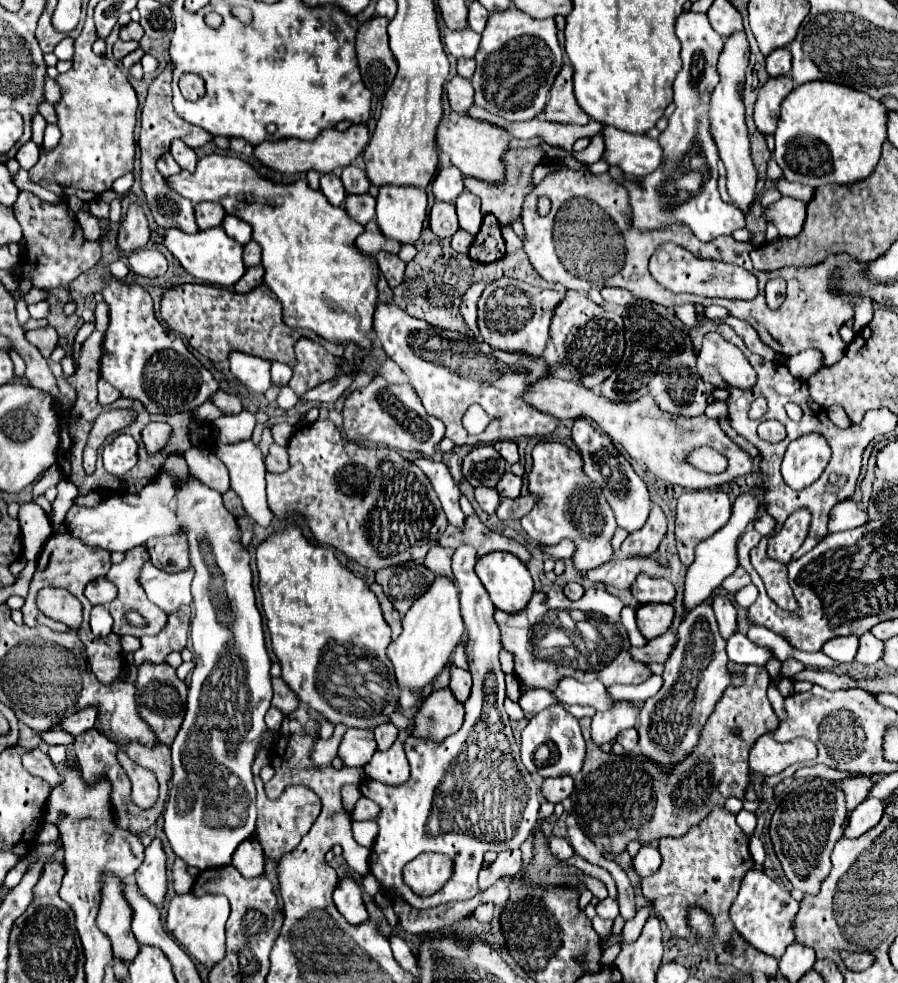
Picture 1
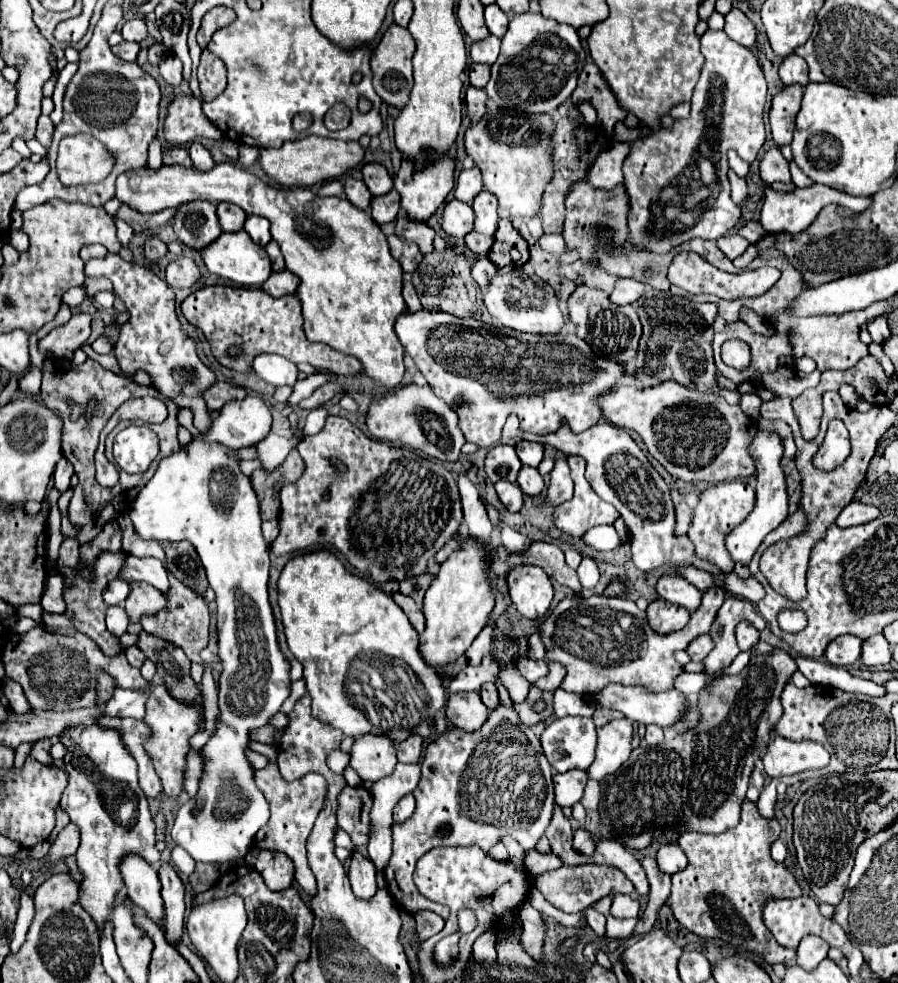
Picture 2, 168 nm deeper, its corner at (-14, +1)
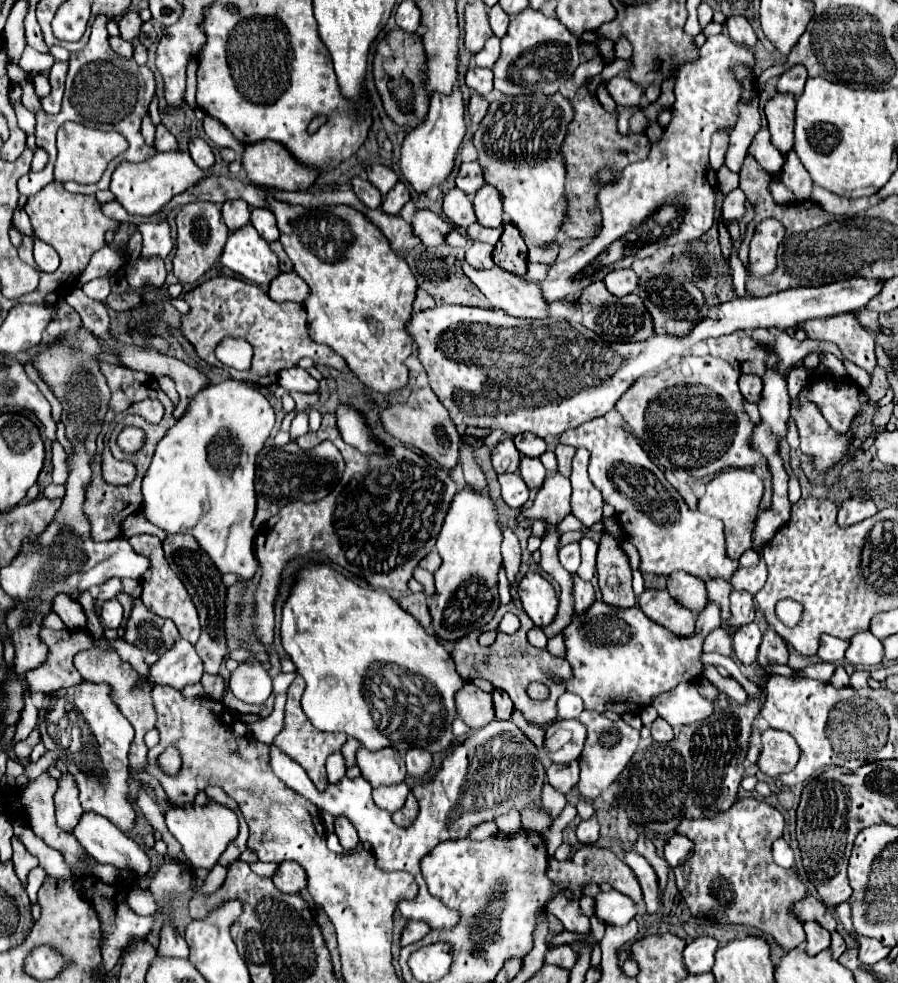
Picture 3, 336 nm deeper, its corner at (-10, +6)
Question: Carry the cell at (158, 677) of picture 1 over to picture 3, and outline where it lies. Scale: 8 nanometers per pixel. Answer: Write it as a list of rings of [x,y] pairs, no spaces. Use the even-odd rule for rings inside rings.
[[[140,598],[134,600],[130,618],[128,618],[128,632],[124,638],[138,648],[148,648],[156,652],[166,652],[174,644],[174,638],[180,638],[172,620],[152,614]]]

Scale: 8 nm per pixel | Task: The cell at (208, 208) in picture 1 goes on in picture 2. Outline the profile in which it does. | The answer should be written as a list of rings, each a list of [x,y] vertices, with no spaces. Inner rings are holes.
[[[218,203],[218,219],[222,231],[240,231],[246,221],[246,213],[232,203]]]

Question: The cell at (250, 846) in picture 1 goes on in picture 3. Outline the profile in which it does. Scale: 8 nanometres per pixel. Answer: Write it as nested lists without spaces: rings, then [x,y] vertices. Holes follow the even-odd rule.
[[[282,862],[278,874],[274,874],[274,884],[282,892],[302,892],[308,884],[308,876],[298,862]]]

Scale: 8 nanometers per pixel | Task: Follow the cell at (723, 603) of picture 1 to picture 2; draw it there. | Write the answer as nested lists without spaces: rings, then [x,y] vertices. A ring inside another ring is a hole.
[[[740,621],[736,625],[736,641],[738,641],[738,647],[742,651],[748,651],[758,641],[758,637],[760,637],[760,633],[758,633],[758,629],[752,623]]]

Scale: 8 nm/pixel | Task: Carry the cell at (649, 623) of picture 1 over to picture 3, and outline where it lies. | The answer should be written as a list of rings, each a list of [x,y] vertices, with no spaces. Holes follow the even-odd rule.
[[[644,590],[638,598],[638,606],[652,622],[668,628],[676,636],[694,634],[696,616],[678,604],[666,590]]]

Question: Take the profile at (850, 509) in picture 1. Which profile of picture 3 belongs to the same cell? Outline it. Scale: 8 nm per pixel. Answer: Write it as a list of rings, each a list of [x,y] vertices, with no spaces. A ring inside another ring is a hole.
[[[858,496],[848,498],[848,500],[844,500],[844,504],[838,510],[838,526],[846,528],[846,526],[862,522],[874,514],[876,514],[876,506],[872,500],[864,500]]]

